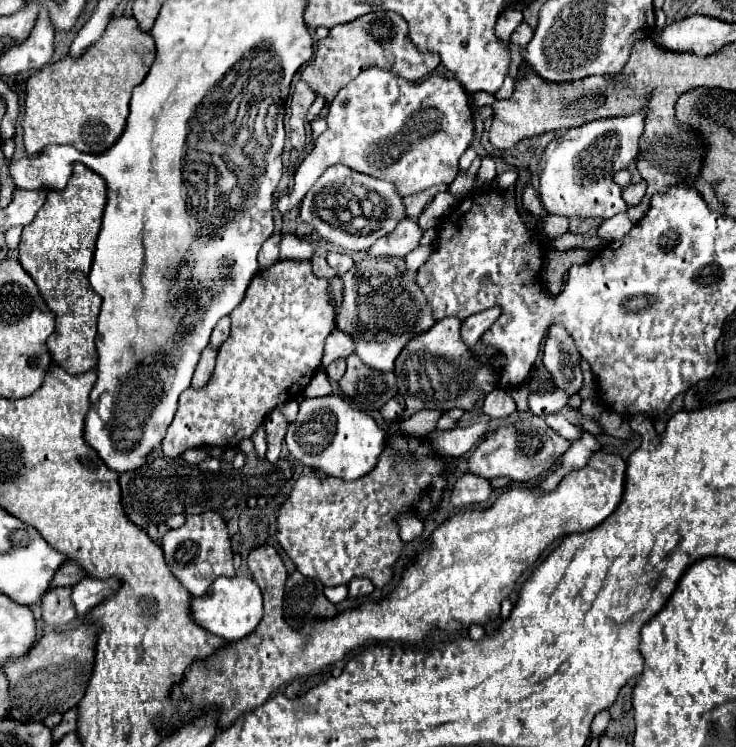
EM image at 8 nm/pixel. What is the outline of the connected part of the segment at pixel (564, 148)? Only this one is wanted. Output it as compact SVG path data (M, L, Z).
M644 105L636 115L598 119L554 139L540 161L540 199L544 209L552 215L600 219L626 213L628 205L622 199L620 187L612 181L612 175L626 169L638 157L646 111L648 107Z

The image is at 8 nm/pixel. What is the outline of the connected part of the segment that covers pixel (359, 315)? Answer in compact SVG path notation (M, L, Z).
M382 257L362 259L346 275L342 275L342 281L344 303L338 313L338 327L352 337L354 353L364 365L370 365L370 369L378 371L390 371L402 347L412 337L428 331L434 325L426 297L410 273L396 269Z

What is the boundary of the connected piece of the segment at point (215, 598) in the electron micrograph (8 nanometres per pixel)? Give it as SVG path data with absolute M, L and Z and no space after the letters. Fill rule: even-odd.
M236 575L236 577L218 577L208 593L202 597L192 597L190 601L190 615L192 619L208 633L218 635L226 641L236 641L244 639L250 635L256 625L262 619L262 593L260 587L246 575Z

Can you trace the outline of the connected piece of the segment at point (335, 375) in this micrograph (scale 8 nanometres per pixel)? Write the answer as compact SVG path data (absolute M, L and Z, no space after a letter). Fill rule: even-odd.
M338 359L338 361L334 361L334 363L330 363L330 365L326 367L328 377L334 379L334 381L338 381L338 379L344 375L344 371L346 371L346 363L344 363L344 359Z

